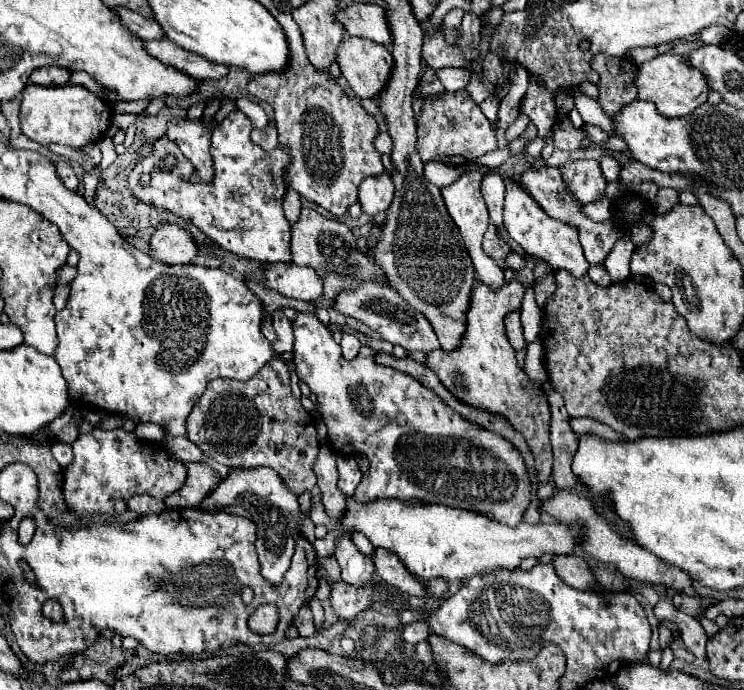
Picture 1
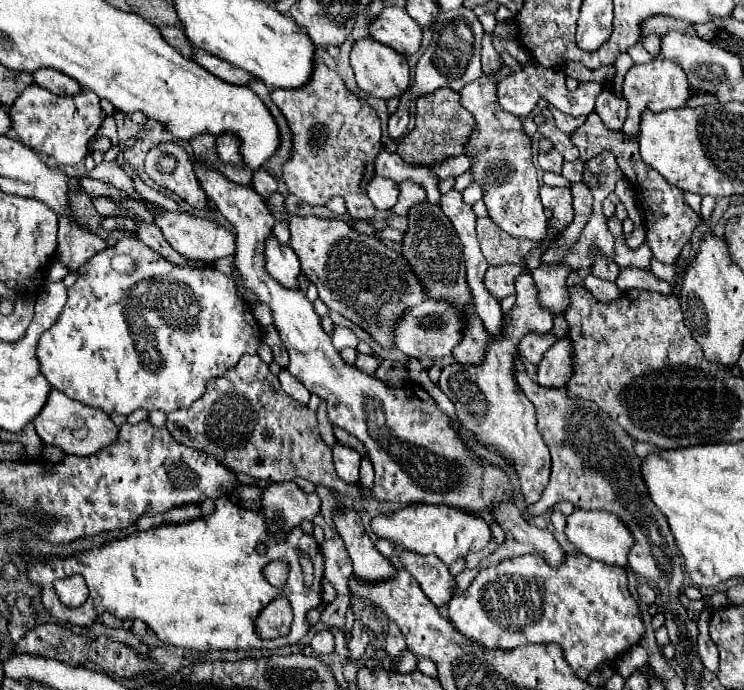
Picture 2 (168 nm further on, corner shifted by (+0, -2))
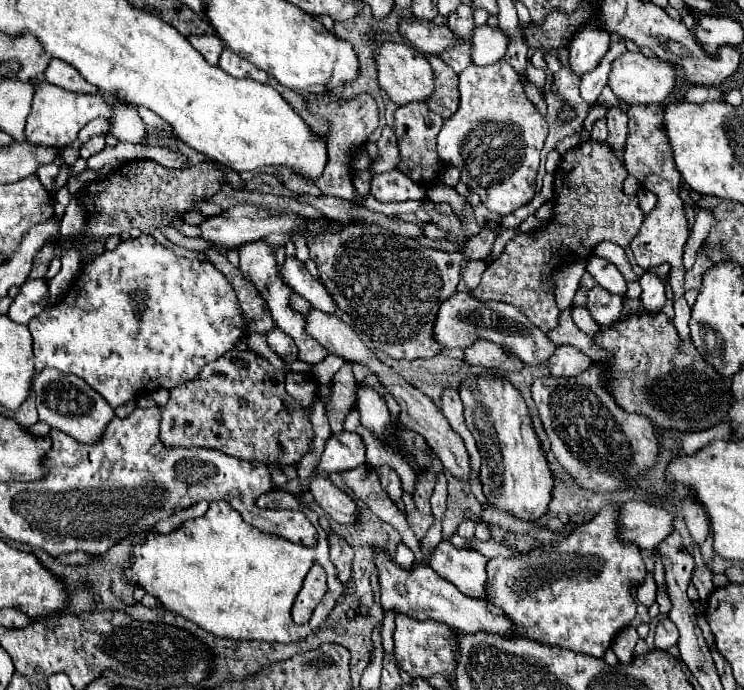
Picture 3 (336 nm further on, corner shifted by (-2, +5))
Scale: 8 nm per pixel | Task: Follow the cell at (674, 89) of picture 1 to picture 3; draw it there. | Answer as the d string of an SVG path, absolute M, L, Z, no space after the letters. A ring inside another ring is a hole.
M626 51L618 59L612 61L612 69L608 75L608 87L614 91L616 97L626 101L628 105L634 103L662 103L674 89L674 67L658 57L650 59L642 53Z

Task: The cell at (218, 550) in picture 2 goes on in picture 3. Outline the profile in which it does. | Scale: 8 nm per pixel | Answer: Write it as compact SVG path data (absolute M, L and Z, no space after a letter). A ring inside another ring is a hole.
M276 489L258 497L260 509L300 509L318 529L318 545L304 547L258 531L246 523L228 503L210 503L206 515L184 523L168 535L150 533L146 541L134 545L132 561L126 567L130 583L156 595L164 607L194 621L202 629L232 639L256 639L270 643L292 643L306 639L318 629L334 609L344 585L338 581L328 555L328 535L318 523L316 511L288 491ZM318 563L328 573L328 591L304 625L292 621L292 605L302 589L310 567Z

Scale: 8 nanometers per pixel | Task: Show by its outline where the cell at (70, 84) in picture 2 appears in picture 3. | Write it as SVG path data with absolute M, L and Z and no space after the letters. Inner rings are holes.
M52 59L52 63L48 65L46 73L44 73L46 81L56 85L56 87L62 87L66 91L74 91L74 93L90 93L90 95L96 95L96 93L102 93L98 87L94 87L92 83L86 83L86 79L82 79L82 75L78 75L78 71L70 65L70 63L64 63L62 59Z

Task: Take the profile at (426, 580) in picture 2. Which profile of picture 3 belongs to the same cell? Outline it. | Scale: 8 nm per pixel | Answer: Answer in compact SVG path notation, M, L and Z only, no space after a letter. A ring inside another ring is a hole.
M440 541L430 555L430 567L446 581L454 583L464 595L486 599L488 589L488 559L478 551L456 549L450 541Z

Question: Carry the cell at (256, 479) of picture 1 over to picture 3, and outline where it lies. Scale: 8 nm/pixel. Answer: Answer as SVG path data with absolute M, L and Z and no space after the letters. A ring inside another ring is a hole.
M316 477L310 483L310 491L316 499L316 503L336 521L342 525L354 525L358 521L358 505L344 493L340 491L330 479Z

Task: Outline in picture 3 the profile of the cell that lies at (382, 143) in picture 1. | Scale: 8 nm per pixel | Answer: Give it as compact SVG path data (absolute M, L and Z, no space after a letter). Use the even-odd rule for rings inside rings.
M504 59L486 67L470 65L458 79L458 111L444 121L438 135L438 155L444 163L460 169L460 181L476 191L490 211L508 215L534 197L534 179L548 123L528 101L516 71Z

